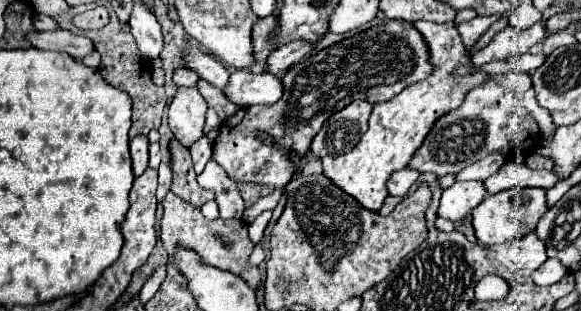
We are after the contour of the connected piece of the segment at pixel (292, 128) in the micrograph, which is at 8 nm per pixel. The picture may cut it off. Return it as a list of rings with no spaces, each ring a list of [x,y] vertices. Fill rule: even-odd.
[[[385,20],[291,66],[283,76],[283,98],[273,106],[241,108],[231,118],[233,128],[227,132],[227,122],[221,124],[219,136],[213,144],[213,158],[233,180],[259,182],[273,188],[269,197],[260,198],[245,210],[243,221],[250,224],[261,212],[273,210],[279,203],[285,184],[291,180],[295,170],[289,156],[281,152],[283,148],[291,148],[303,158],[313,136],[331,114],[345,108],[353,100],[367,100],[371,104],[387,102],[409,84],[427,78],[431,70],[433,66],[429,62],[429,50],[423,36],[413,24],[399,20]],[[257,130],[271,134],[279,144],[275,148],[261,144],[255,136]]]

